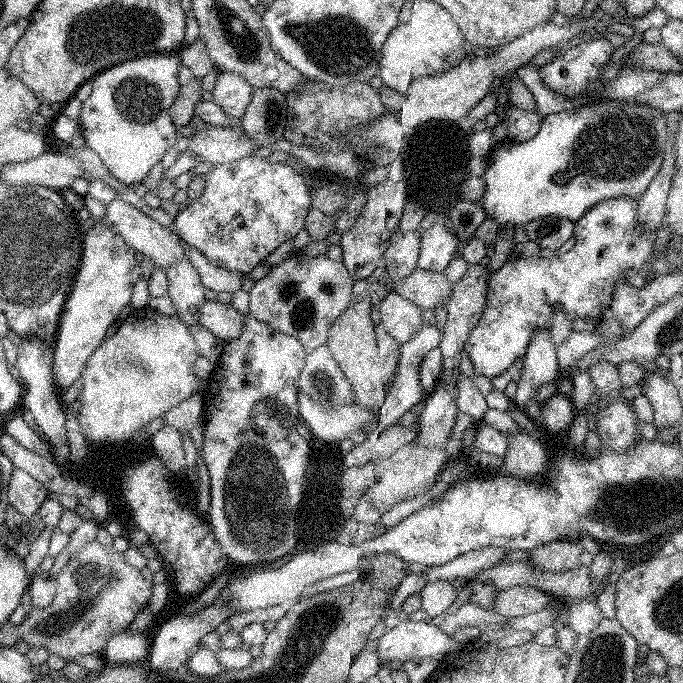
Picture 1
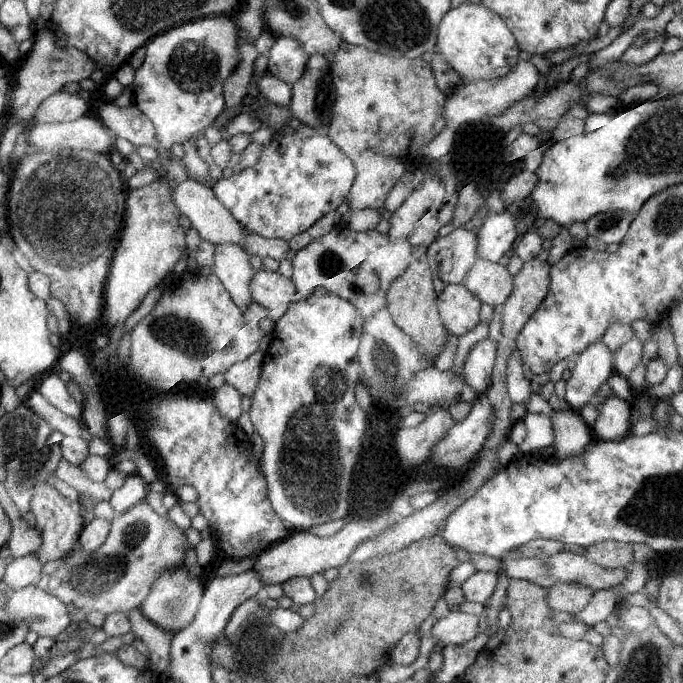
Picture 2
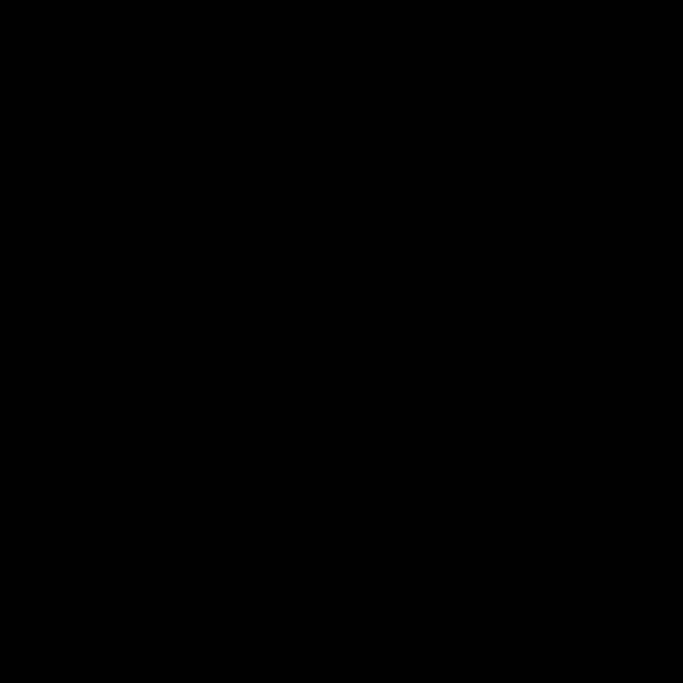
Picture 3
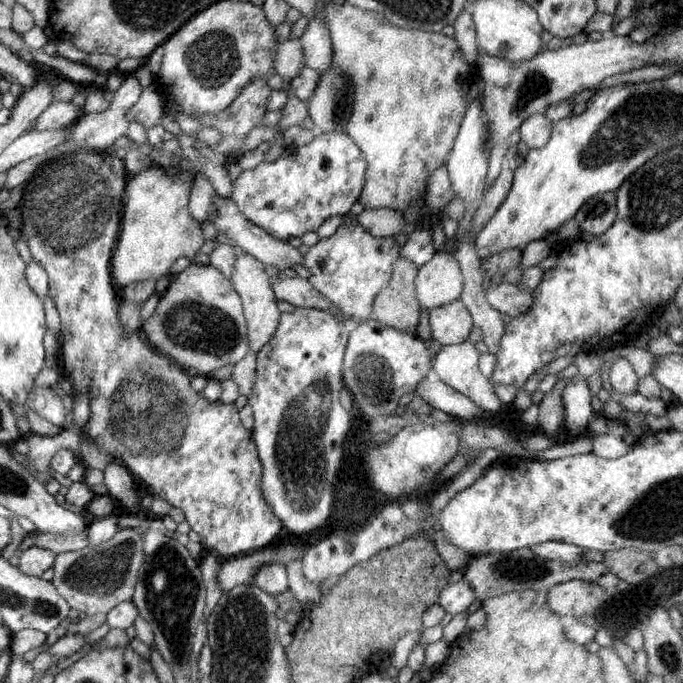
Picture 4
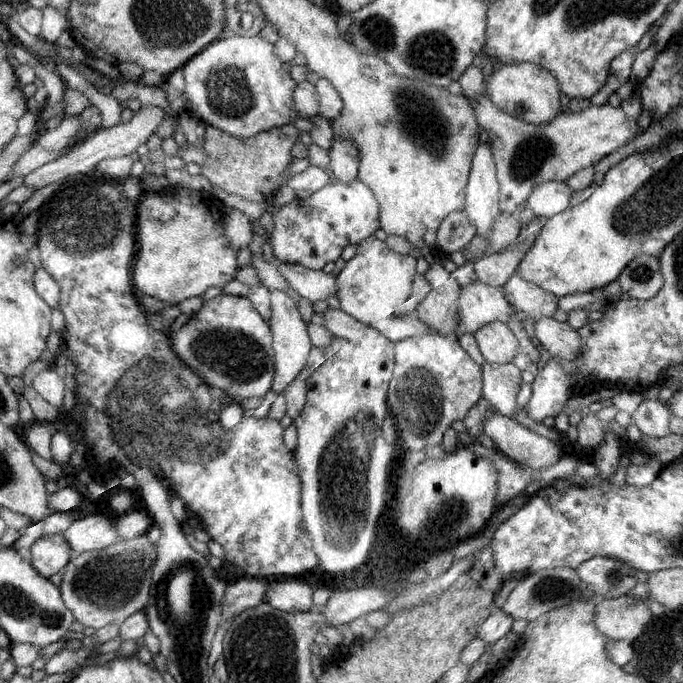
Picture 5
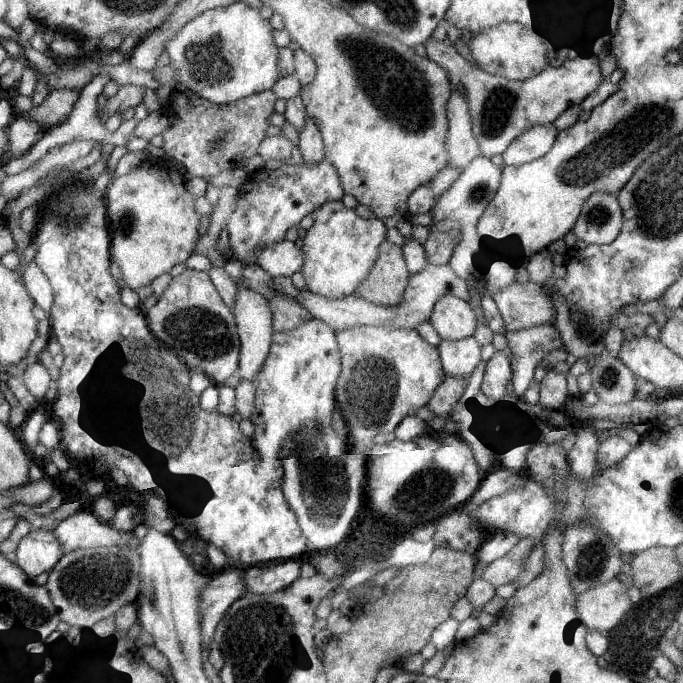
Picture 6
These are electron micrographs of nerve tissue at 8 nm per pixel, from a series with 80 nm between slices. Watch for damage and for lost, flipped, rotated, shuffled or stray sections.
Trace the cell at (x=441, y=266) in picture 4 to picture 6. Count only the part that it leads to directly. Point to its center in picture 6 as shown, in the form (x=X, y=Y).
(x=424, y=289)

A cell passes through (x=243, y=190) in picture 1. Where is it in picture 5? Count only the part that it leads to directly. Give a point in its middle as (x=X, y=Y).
(x=313, y=232)

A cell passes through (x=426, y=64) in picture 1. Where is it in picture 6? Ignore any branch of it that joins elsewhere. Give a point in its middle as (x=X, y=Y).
(x=511, y=51)

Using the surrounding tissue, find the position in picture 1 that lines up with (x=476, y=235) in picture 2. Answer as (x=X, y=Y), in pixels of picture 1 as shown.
(x=419, y=244)

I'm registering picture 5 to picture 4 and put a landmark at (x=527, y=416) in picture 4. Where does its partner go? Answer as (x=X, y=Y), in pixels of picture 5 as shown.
(x=563, y=443)

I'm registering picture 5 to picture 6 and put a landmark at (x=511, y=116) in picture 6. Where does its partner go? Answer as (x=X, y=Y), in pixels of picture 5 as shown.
(x=534, y=165)

